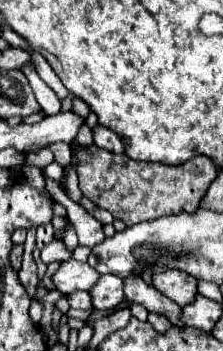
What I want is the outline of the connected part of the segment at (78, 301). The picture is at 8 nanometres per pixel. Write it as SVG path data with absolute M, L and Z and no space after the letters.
M73 292L73 294L69 294L69 304L71 304L71 308L93 310L93 304L91 304L91 296L89 296L89 292Z

